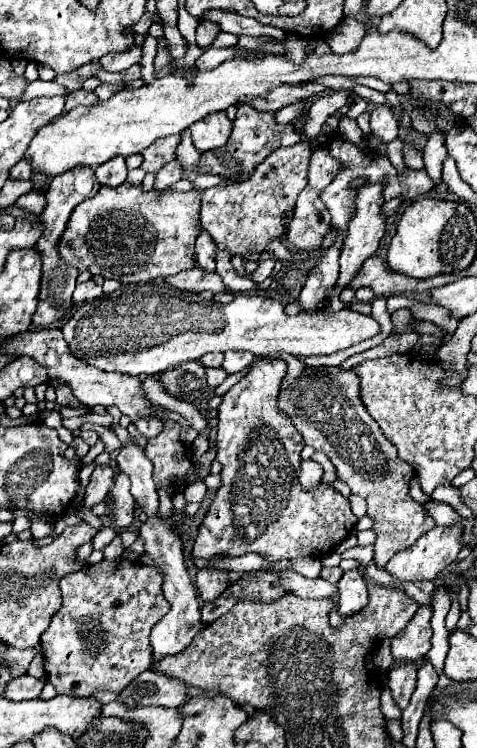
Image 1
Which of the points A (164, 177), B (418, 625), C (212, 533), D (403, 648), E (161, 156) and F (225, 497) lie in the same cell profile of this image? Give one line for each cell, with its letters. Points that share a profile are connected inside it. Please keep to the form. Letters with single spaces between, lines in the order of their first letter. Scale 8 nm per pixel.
A
B D
C F
E

